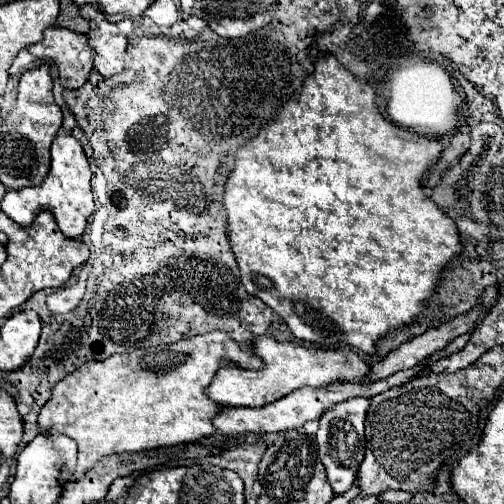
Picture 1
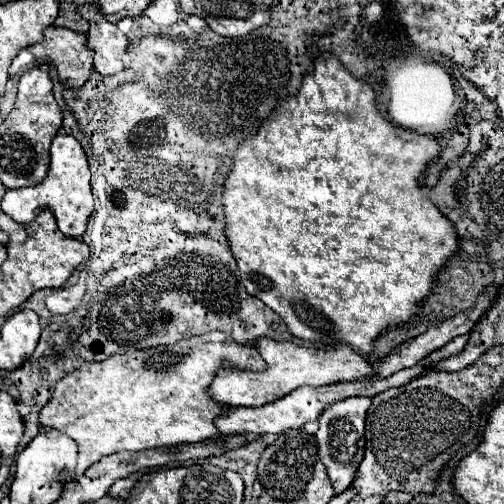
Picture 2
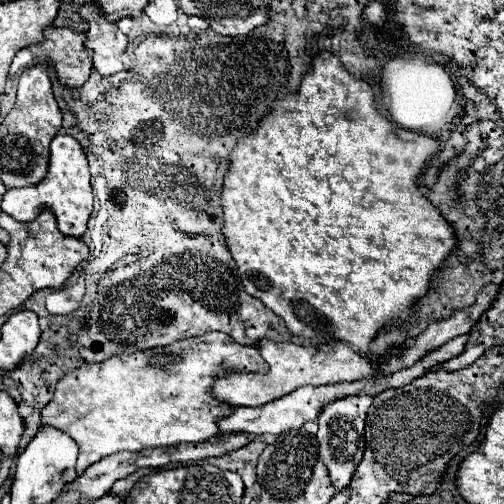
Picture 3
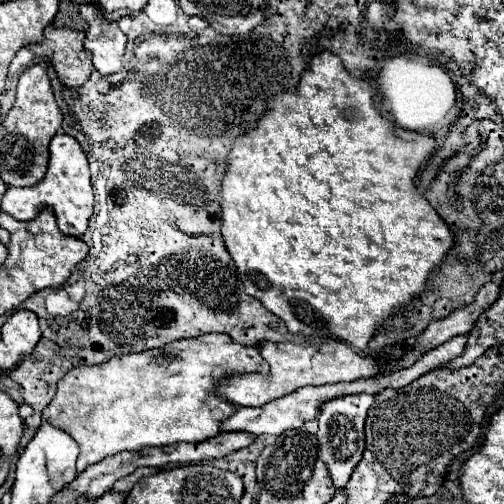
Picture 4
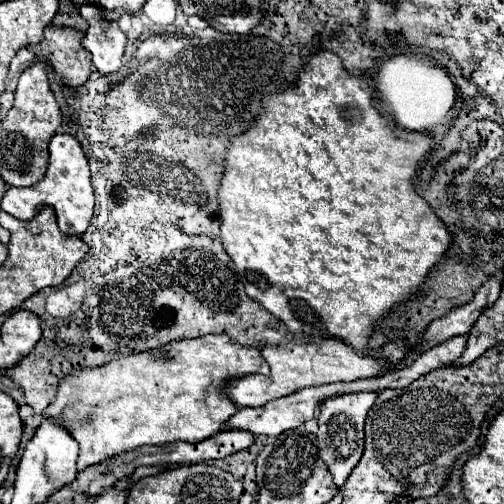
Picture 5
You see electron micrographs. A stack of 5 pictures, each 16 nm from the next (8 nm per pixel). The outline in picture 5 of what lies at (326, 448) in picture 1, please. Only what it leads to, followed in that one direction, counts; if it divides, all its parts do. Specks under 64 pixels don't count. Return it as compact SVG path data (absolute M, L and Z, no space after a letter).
M350 392L326 398L320 404L318 414L318 448L320 458L328 464L328 470L334 476L334 484L344 484L344 478L348 478L348 472L352 472L356 460L360 460L364 450L364 420L368 416L368 410L372 408L376 400L376 392Z

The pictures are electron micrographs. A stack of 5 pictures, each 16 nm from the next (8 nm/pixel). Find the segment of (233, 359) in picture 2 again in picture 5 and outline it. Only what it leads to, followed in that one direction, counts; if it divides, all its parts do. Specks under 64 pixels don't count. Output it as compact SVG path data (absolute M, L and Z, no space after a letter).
M224 334L180 340L160 346L156 350L146 350L140 354L130 354L112 360L98 368L74 370L70 376L66 376L60 382L58 394L54 402L46 408L44 416L54 418L72 432L72 436L80 444L78 470L84 470L110 456L136 450L144 444L168 444L174 440L200 442L206 440L208 436L214 436L238 410L238 404L234 404L228 396L224 396L222 386L232 378L248 374L264 374L264 376L270 374L270 368L262 358L260 350L242 346Z

